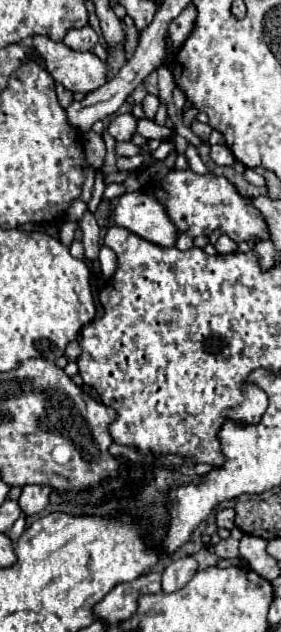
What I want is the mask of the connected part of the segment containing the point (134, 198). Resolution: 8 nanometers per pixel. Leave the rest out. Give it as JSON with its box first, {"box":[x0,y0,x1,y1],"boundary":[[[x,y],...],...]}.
{"box":[114,190,178,246],"boundary":[[[146,190],[122,194],[114,208],[114,218],[118,226],[154,244],[174,246],[178,240],[178,230],[168,218],[164,204]]]}

